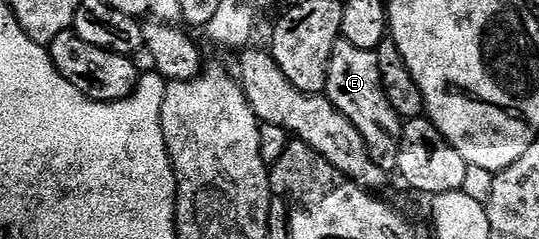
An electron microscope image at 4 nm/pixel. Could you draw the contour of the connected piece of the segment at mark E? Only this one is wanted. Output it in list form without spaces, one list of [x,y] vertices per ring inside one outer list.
[[[339,40],[332,51],[332,59],[328,63],[328,79],[326,80],[325,96],[330,98],[331,103],[345,116],[349,117],[350,122],[362,132],[362,137],[370,146],[370,151],[374,155],[374,160],[383,167],[394,167],[398,164],[398,147],[402,135],[403,118],[399,117],[384,87],[382,86],[382,75],[378,66],[378,54],[372,49],[361,49],[352,47],[352,43]]]

